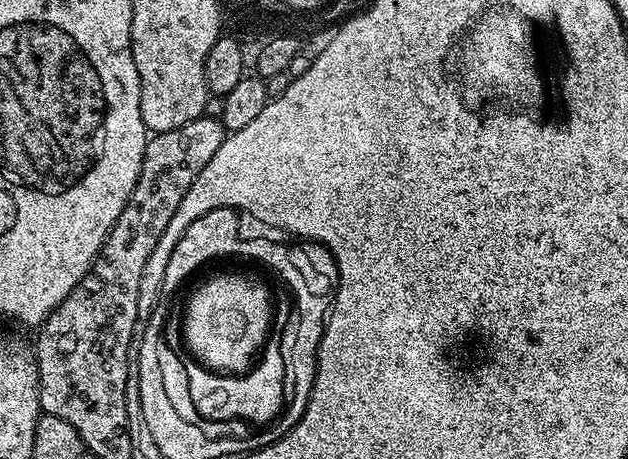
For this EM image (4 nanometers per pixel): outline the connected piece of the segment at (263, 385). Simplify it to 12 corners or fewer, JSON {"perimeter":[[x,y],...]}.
{"perimeter":[[286,357],[225,375],[188,359],[192,409],[212,425],[263,427],[284,407]]}

